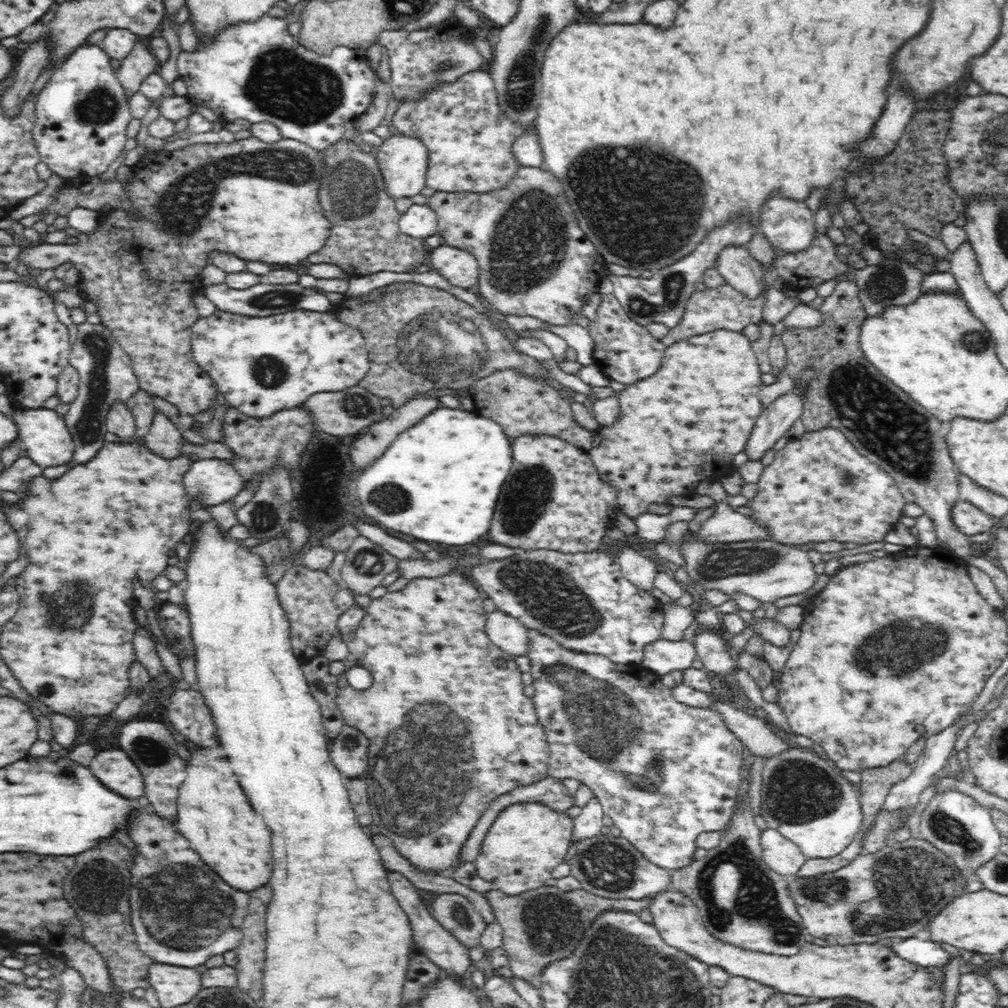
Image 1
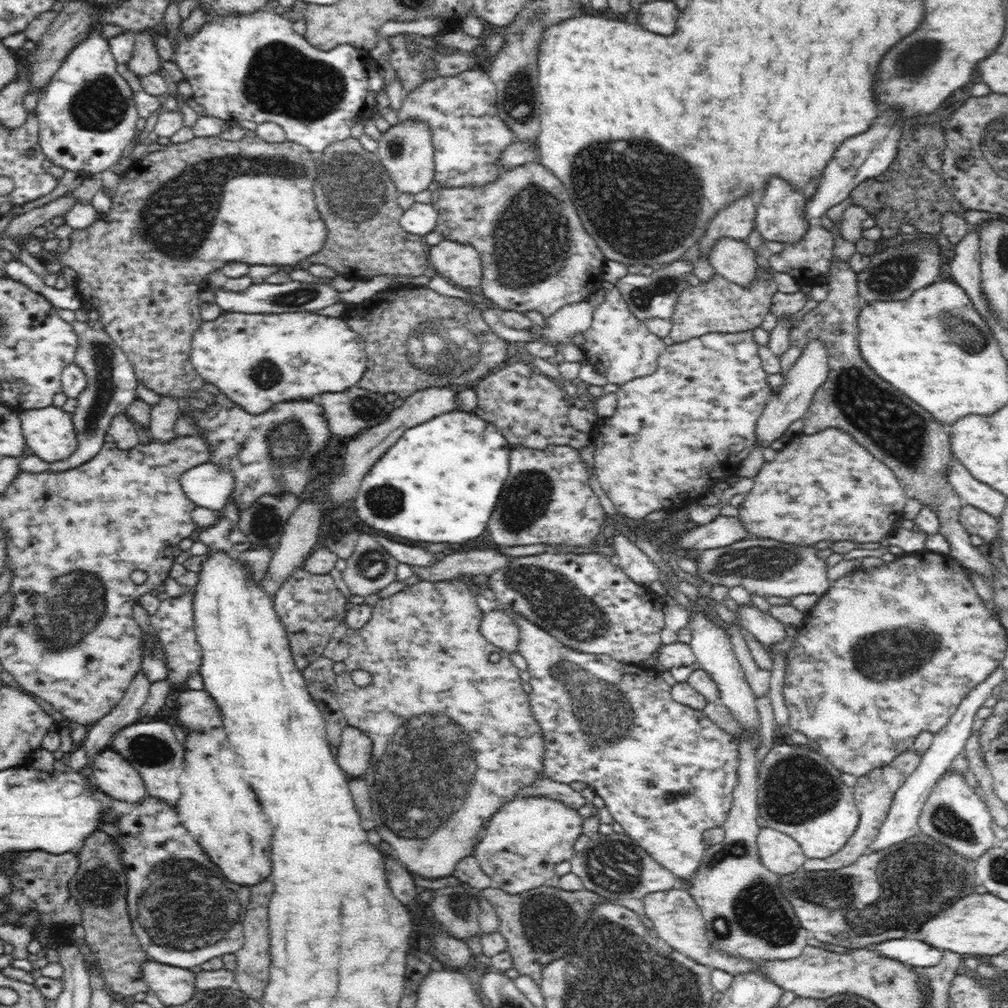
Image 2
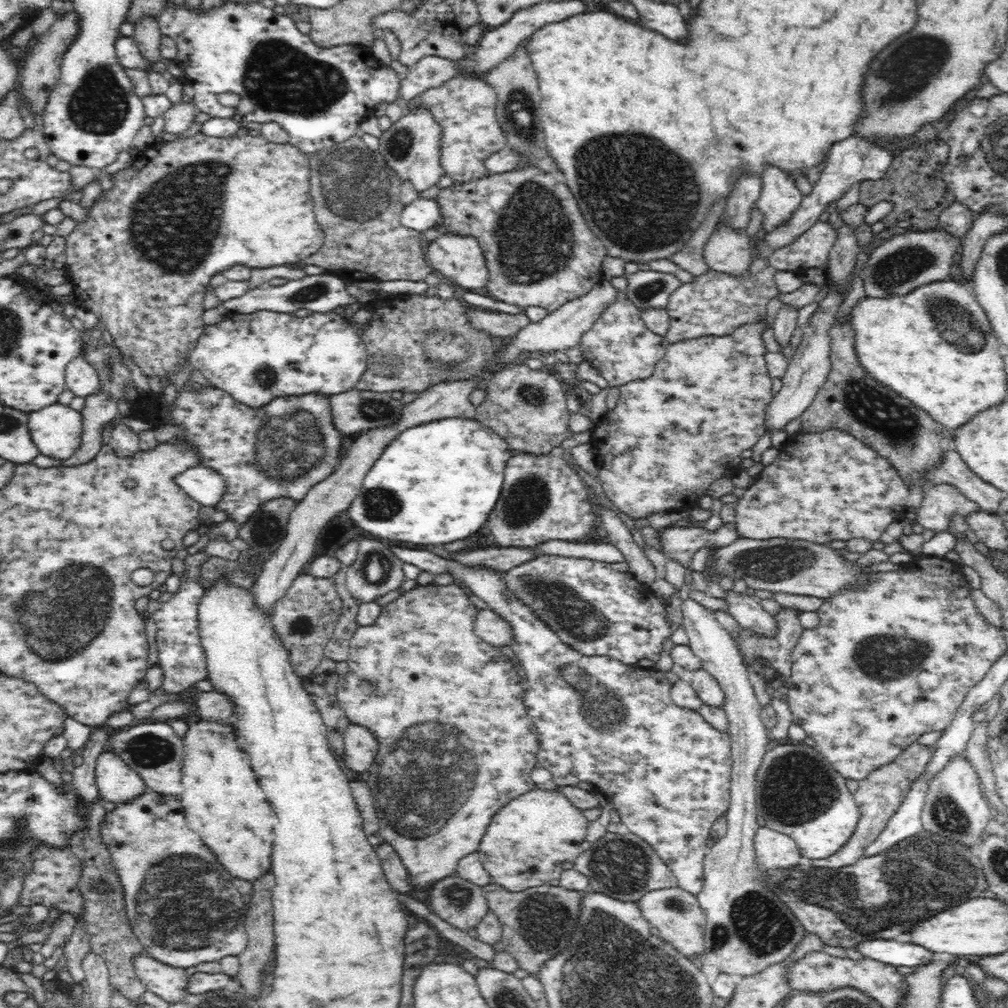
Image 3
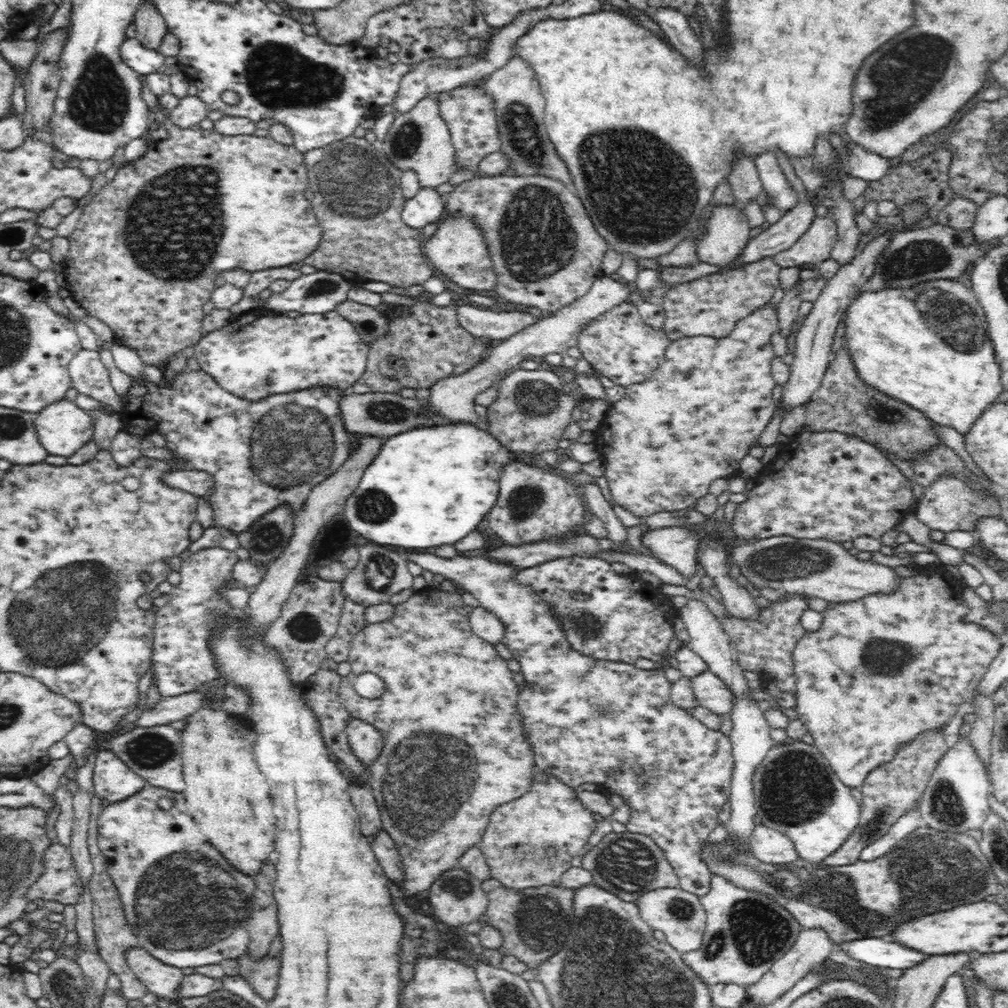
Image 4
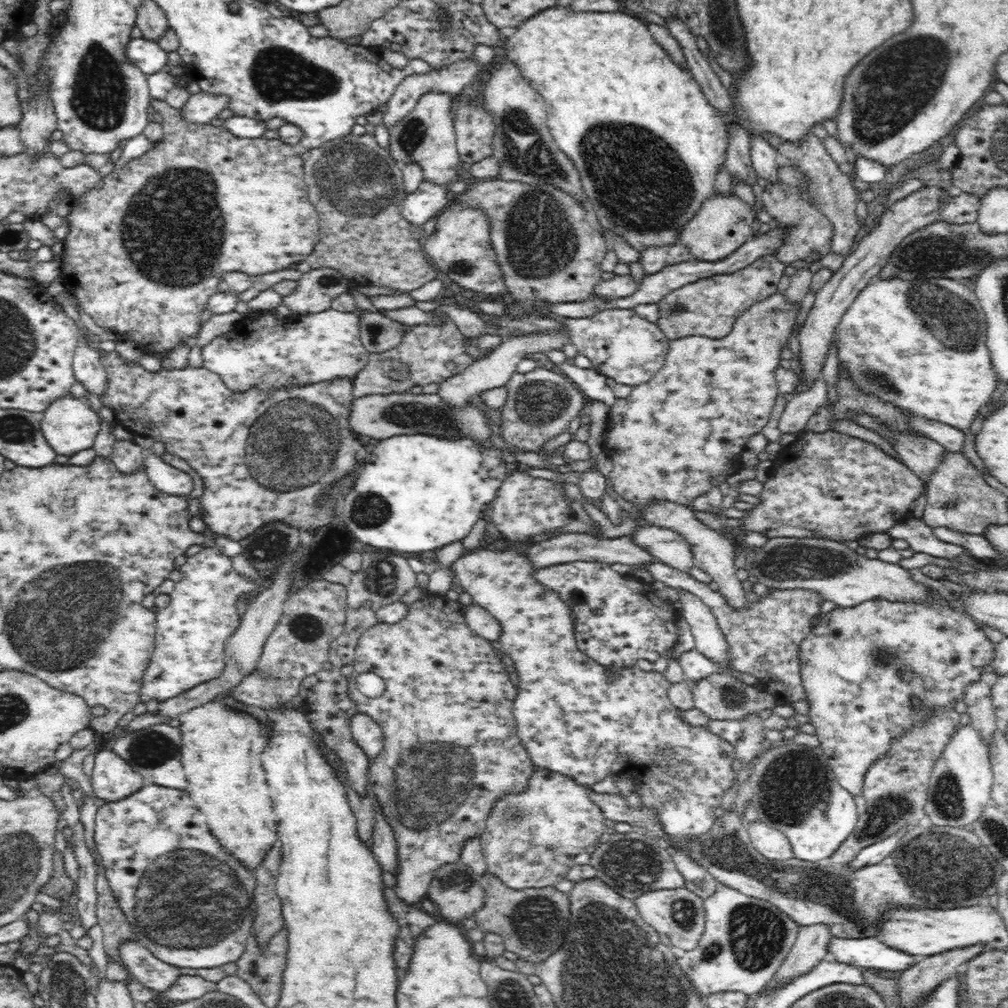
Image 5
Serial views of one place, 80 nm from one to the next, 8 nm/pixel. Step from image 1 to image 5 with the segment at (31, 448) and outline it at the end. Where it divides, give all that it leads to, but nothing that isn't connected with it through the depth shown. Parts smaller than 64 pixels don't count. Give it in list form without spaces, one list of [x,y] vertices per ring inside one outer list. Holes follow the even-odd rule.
[[[71,394],[57,398],[44,412],[40,421],[41,431],[48,444],[56,454],[72,456],[81,450],[90,449],[100,430],[99,413],[94,412],[84,403]]]

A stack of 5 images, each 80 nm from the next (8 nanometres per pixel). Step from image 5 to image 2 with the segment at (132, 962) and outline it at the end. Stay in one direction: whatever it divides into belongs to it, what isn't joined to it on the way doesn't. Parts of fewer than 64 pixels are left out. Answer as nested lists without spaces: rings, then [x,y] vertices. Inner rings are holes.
[[[154,960],[141,962],[142,976],[166,1007],[188,1002],[198,991],[194,987],[195,973],[190,969],[164,965]]]

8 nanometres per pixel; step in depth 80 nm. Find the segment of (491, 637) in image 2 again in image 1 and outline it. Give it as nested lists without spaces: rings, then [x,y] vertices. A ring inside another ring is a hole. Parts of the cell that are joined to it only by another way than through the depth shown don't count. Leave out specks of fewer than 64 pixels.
[[[498,610],[488,613],[485,630],[492,643],[509,655],[528,654],[529,630],[516,618]]]

